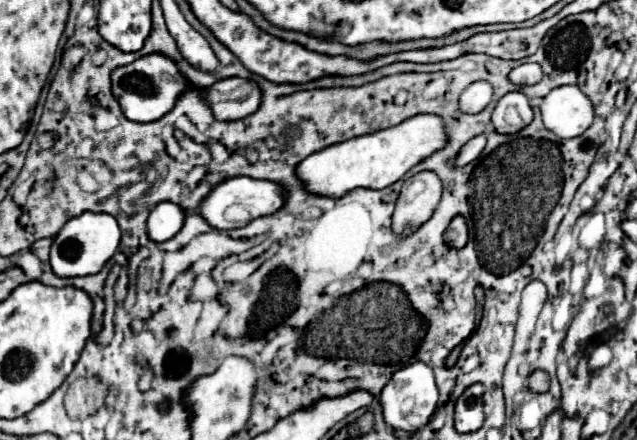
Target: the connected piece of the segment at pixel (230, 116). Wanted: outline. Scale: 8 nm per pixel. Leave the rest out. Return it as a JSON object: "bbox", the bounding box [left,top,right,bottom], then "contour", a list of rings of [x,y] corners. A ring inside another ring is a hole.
{"bbox":[212,84,262,122],"contour":[[[254,84],[252,92],[242,100],[222,100],[218,104],[212,104],[212,114],[216,120],[222,120],[222,122],[242,120],[254,114],[260,108],[260,102],[262,102],[262,90]]]}

